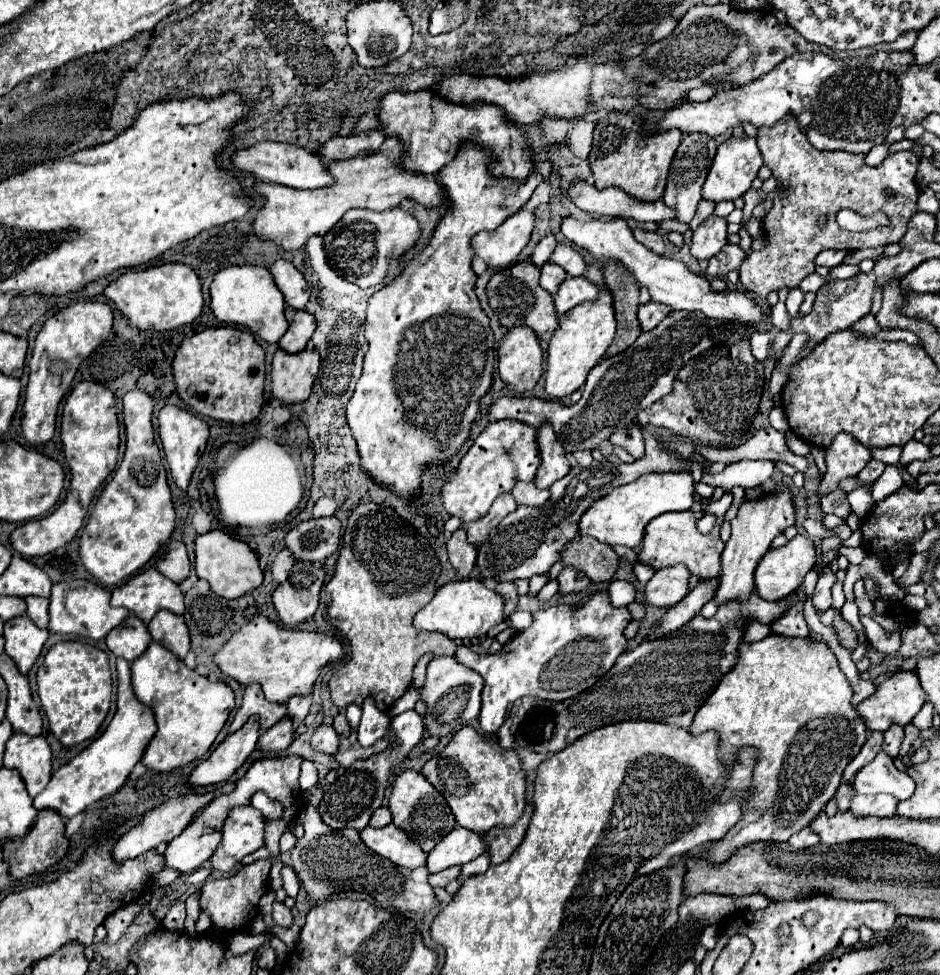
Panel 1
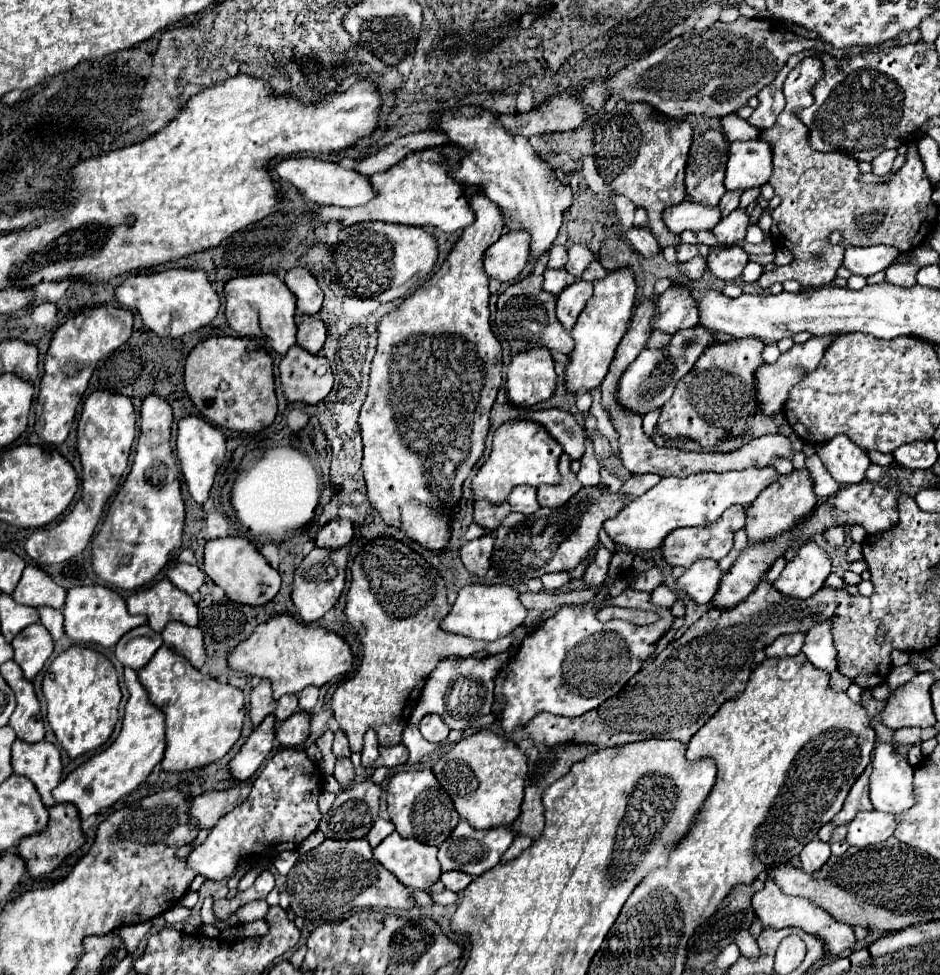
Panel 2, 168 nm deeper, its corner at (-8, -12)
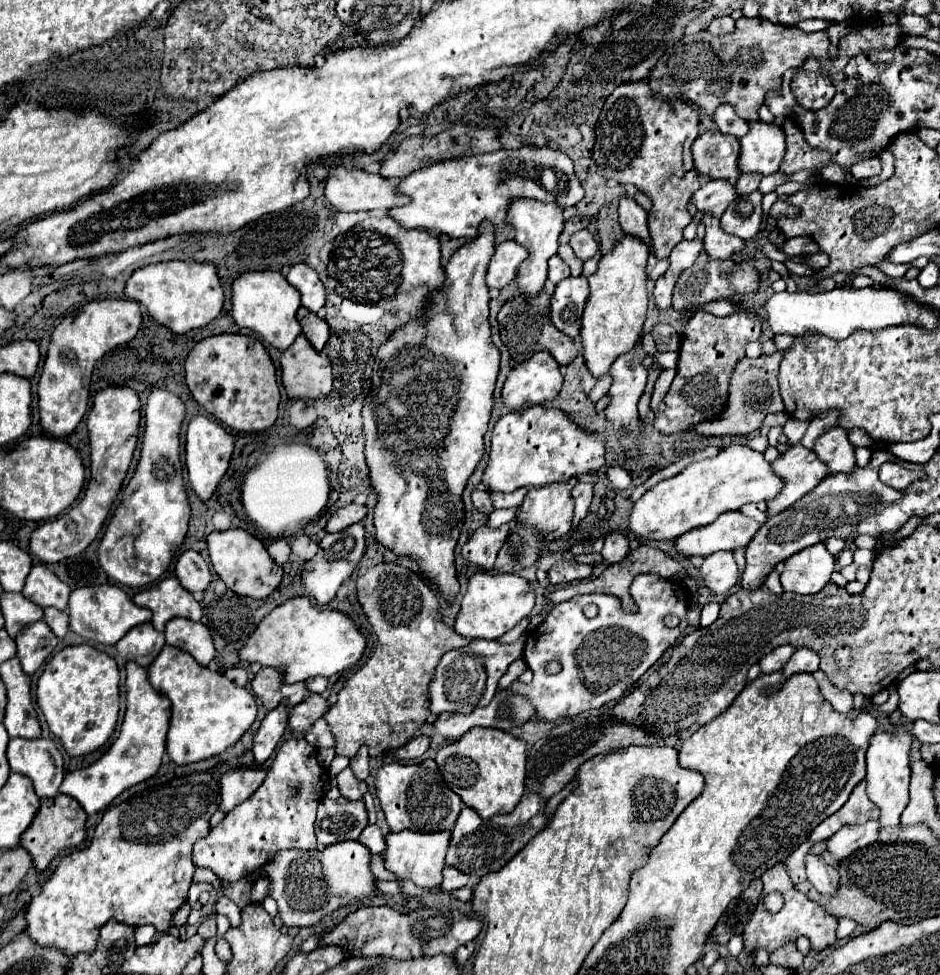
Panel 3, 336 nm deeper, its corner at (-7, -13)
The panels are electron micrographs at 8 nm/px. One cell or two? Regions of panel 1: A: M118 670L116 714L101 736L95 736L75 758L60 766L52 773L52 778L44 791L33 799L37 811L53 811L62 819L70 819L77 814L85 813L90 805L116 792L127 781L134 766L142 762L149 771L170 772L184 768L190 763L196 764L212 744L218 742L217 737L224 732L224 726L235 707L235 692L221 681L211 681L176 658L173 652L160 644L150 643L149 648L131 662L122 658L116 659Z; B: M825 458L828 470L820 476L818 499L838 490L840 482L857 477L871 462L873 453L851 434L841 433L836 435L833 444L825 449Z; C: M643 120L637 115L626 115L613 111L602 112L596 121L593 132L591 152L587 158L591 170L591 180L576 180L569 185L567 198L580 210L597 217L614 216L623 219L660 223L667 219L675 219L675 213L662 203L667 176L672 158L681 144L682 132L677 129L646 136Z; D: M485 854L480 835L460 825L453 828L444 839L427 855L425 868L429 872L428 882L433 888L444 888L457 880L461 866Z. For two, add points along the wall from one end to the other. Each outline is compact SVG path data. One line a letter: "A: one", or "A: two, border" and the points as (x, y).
A: two, border (131, 663), (133, 694), (151, 711), (156, 725), (141, 760)
B: one
C: two, border (591, 179), (598, 188), (607, 186), (619, 187), (630, 196), (641, 201), (660, 199)
D: two, border (460, 867), (446, 867), (429, 874)

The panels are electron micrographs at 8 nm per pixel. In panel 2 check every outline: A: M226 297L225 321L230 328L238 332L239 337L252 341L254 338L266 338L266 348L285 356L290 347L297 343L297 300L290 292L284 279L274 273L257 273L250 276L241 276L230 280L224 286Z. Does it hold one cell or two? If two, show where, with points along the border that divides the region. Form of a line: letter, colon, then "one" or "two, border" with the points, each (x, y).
A: one

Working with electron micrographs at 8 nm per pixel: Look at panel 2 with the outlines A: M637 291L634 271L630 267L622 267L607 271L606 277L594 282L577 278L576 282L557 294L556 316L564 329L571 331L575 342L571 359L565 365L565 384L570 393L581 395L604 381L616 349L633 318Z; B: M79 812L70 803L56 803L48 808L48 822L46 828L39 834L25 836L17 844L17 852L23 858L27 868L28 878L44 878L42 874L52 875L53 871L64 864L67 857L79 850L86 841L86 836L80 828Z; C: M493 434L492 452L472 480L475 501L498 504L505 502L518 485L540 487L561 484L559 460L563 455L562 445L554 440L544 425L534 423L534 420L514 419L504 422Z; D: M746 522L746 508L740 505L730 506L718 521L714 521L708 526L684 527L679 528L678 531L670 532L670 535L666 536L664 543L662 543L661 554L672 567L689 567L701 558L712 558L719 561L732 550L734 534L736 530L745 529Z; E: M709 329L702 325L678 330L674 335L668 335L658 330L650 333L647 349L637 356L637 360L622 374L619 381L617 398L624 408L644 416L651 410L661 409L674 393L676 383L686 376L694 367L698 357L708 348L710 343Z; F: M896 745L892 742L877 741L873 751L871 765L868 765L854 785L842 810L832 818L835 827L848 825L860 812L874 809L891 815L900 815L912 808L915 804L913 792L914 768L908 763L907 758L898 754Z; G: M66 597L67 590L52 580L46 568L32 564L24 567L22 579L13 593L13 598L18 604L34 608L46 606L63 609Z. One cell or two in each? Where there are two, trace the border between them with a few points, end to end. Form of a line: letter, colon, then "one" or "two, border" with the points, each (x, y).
A: two, border (593, 282), (592, 293), (577, 316), (571, 331)
B: one
C: one
D: one
E: two, border (671, 335), (669, 341), (663, 347), (647, 349)
F: two, border (871, 765), (868, 776), (868, 797), (874, 808)
G: one

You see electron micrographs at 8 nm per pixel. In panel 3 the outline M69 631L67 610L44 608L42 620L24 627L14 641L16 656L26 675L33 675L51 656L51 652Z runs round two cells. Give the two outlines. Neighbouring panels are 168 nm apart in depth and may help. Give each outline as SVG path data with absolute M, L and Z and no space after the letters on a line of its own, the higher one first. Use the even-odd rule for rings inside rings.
M55 607L44 608L43 621L55 633L60 640L64 638L69 631L69 615L67 610L56 609Z
M43 620L24 627L14 637L16 656L24 673L33 675L51 656L59 640Z

